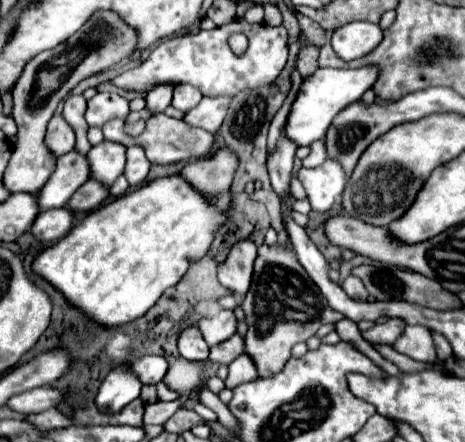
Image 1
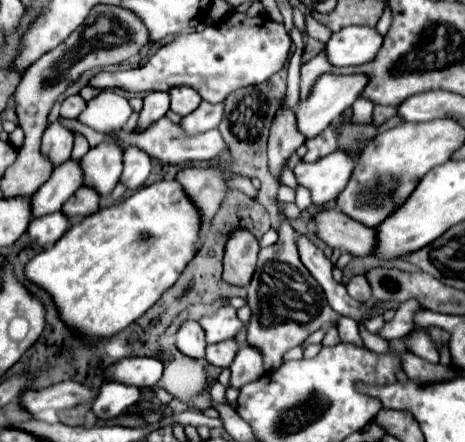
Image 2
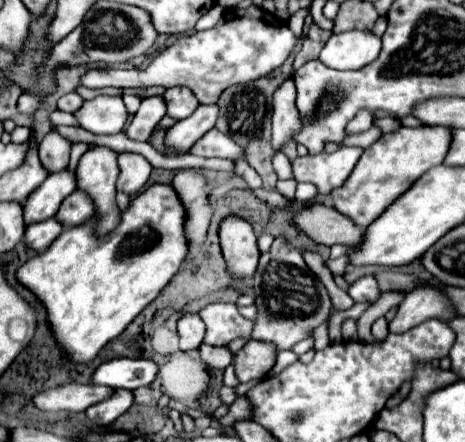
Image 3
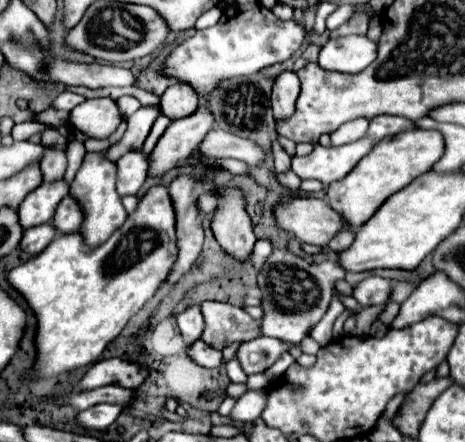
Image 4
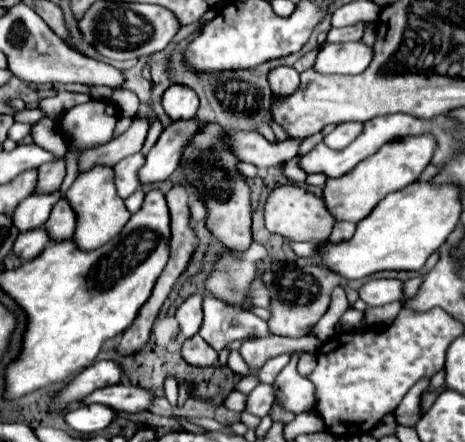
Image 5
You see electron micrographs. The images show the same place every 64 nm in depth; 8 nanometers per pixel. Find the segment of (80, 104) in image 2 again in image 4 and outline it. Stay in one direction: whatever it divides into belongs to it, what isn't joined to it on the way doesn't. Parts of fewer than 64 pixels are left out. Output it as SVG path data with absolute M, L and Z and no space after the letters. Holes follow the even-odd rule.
M62 92L56 100L54 100L54 108L60 108L60 110L72 110L74 106L78 106L78 104L82 104L86 98L84 96L78 96L78 94L74 94L74 92Z

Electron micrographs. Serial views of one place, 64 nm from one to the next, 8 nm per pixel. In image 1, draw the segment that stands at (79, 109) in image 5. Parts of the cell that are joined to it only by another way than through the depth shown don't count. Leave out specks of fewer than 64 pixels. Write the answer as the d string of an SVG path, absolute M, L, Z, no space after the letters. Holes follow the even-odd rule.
M98 92L92 100L88 100L86 122L90 126L102 128L112 118L126 118L128 116L128 100L116 92Z

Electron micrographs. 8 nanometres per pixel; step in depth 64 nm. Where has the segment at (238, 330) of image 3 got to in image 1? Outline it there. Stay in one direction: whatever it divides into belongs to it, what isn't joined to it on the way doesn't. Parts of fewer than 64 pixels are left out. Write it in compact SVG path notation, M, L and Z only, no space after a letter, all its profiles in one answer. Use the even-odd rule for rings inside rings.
M220 310L212 318L202 318L198 322L198 328L208 346L216 346L236 332L236 316L232 310Z

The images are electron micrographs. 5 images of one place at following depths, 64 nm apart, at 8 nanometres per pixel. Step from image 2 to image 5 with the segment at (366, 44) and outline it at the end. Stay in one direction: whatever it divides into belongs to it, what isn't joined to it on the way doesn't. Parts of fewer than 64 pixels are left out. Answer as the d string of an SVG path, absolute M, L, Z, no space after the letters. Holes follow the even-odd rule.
M362 40L324 44L318 52L314 68L322 74L360 74L372 62L372 48Z

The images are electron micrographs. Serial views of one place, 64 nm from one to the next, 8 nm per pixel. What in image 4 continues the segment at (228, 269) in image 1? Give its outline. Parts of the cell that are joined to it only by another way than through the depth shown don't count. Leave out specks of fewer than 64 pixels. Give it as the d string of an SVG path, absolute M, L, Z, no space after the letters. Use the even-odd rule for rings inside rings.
M220 188L212 230L222 250L230 258L244 262L252 256L256 236L252 232L252 222L244 210L244 198L240 188Z

